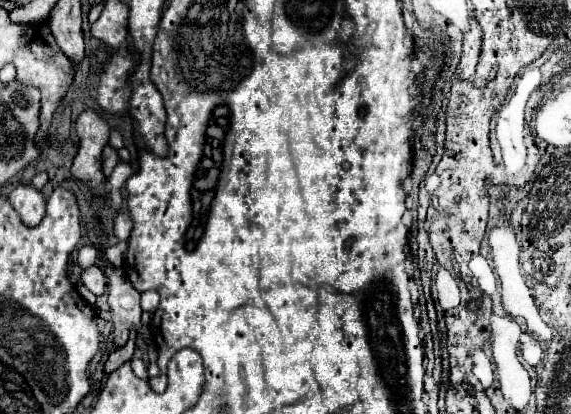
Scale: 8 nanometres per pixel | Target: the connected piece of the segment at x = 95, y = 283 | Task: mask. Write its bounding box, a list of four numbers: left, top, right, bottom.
[79,266,107,296]

